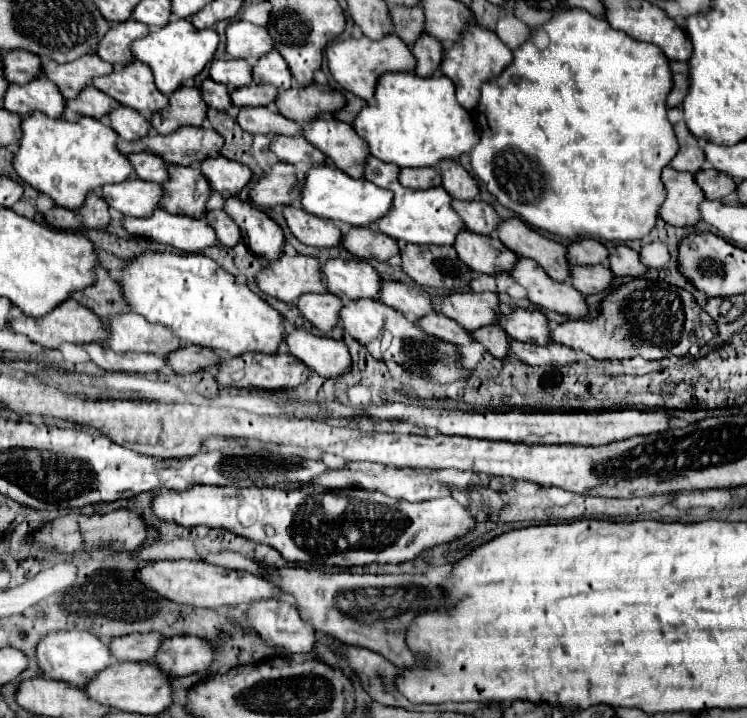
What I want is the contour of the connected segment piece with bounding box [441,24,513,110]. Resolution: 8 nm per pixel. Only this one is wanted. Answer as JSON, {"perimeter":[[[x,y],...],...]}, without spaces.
{"perimeter":[[[477,24],[467,26],[463,32],[463,38],[457,40],[457,44],[453,44],[453,48],[445,50],[445,58],[441,64],[441,72],[453,80],[455,88],[457,88],[457,100],[465,110],[475,110],[479,96],[481,96],[481,84],[497,78],[509,64],[513,62],[513,52],[511,48],[507,48],[495,32],[485,30]]]}

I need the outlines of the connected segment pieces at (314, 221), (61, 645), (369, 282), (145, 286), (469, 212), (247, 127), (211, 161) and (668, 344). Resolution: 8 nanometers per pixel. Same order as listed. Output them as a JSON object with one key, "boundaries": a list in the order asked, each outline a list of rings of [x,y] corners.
{"boundaries":[[[[287,206],[283,214],[291,232],[307,246],[333,248],[333,246],[339,246],[343,240],[343,232],[337,224],[333,224],[331,220],[313,216],[299,206]]],[[[51,630],[37,644],[37,664],[39,664],[41,676],[49,678],[49,680],[69,682],[79,688],[87,680],[91,680],[91,676],[95,676],[95,672],[99,672],[101,668],[105,668],[113,662],[115,660],[109,652],[107,642],[93,636],[91,632],[83,632],[83,630],[69,630],[69,632],[67,630]]],[[[333,258],[323,264],[323,278],[327,290],[343,302],[377,298],[383,282],[379,272],[369,262],[341,258]]],[[[145,252],[139,258],[129,260],[123,272],[125,276],[119,278],[119,284],[129,302],[129,308],[151,322],[161,322],[169,326],[175,336],[179,336],[187,344],[199,344],[213,350],[221,350],[227,352],[227,356],[241,356],[245,352],[277,354],[283,338],[287,336],[285,318],[269,302],[265,302],[245,284],[239,284],[229,272],[219,268],[209,256]]],[[[453,200],[453,208],[459,212],[459,216],[463,218],[465,226],[471,230],[471,232],[477,232],[477,234],[493,234],[501,220],[497,216],[497,212],[493,210],[491,204],[487,202],[479,202],[479,200],[473,200],[473,202],[463,202],[463,200]]],[[[245,106],[237,114],[237,122],[249,134],[287,134],[287,136],[303,136],[303,124],[285,118],[273,106],[251,108]]],[[[223,156],[207,158],[199,168],[211,182],[213,190],[219,192],[225,200],[231,196],[237,196],[253,176],[253,172],[245,164],[239,164]]],[[[637,278],[613,290],[601,304],[597,318],[579,318],[563,322],[553,330],[555,342],[565,344],[573,350],[583,350],[591,358],[635,358],[661,360],[677,354],[685,356],[693,344],[705,346],[717,334],[715,320],[701,310],[693,294],[663,280]]]]}

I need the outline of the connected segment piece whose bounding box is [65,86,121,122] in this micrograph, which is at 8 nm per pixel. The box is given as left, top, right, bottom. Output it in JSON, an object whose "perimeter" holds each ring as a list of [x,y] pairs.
{"perimeter":[[[89,86],[75,100],[67,100],[65,118],[69,122],[77,122],[81,116],[91,116],[91,118],[97,118],[99,120],[99,118],[107,116],[111,110],[115,110],[119,106],[121,104],[117,100],[109,98],[107,94],[103,94],[95,86]]]}

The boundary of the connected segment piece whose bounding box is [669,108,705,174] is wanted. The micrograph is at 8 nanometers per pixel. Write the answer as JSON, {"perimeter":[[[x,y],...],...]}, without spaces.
{"perimeter":[[[671,108],[669,120],[675,128],[675,134],[677,134],[677,140],[679,140],[679,146],[681,146],[679,154],[671,160],[671,168],[697,174],[705,164],[705,152],[699,146],[699,140],[687,130],[685,120],[681,116],[681,108]]]}

